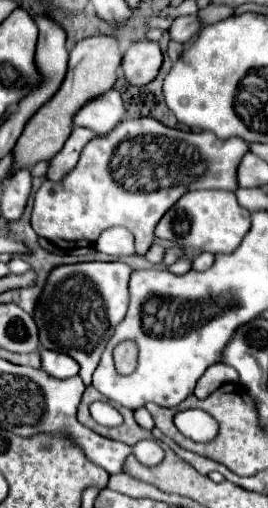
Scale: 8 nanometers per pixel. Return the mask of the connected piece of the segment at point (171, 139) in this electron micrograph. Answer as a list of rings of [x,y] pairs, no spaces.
[[[139,117],[131,121],[121,121],[105,137],[89,141],[81,153],[79,163],[71,169],[63,181],[47,181],[39,187],[33,205],[33,229],[39,237],[55,243],[61,249],[89,247],[97,237],[109,227],[125,227],[135,237],[135,249],[145,255],[153,245],[153,231],[165,211],[175,205],[175,201],[191,189],[237,189],[237,165],[243,153],[249,151],[249,143],[239,141],[239,137],[219,141],[213,133],[187,133],[163,125],[153,117]]]

